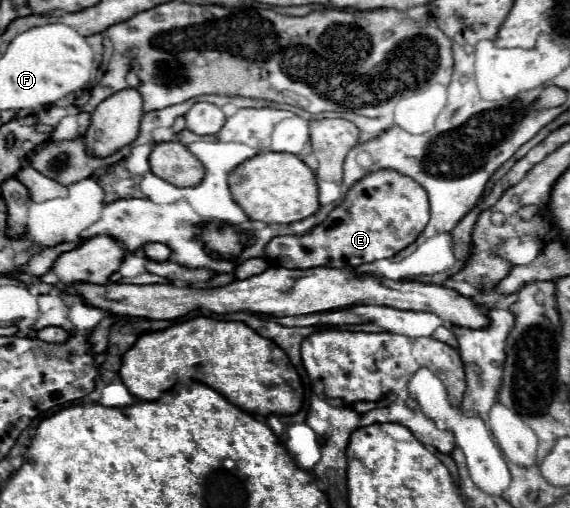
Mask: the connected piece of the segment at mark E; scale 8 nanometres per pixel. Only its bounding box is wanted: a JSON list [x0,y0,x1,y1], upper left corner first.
[265,171,429,269]

